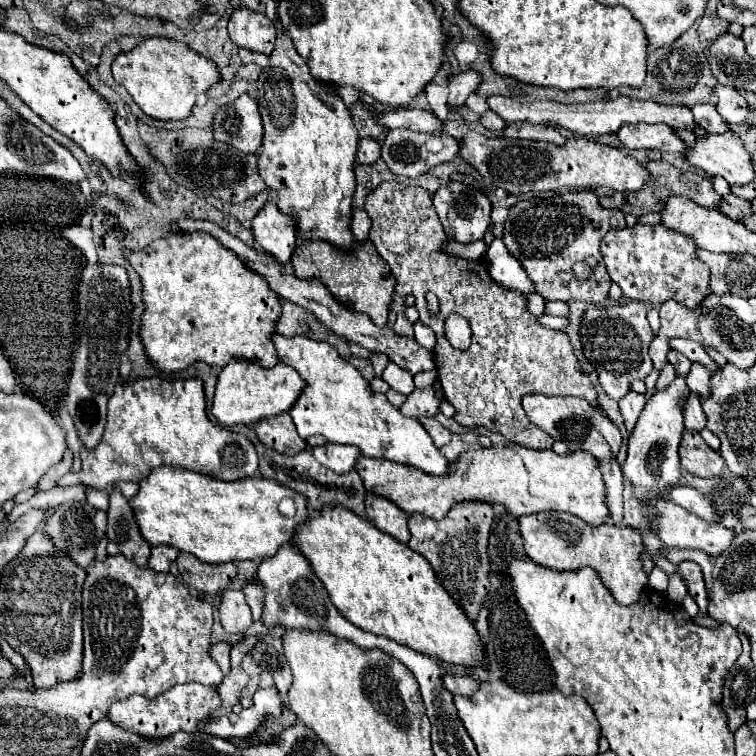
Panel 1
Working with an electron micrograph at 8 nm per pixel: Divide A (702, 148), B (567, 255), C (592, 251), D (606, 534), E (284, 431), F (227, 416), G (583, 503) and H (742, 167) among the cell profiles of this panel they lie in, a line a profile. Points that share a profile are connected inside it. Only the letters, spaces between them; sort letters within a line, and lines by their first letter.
A H
B C
D
E
F
G

